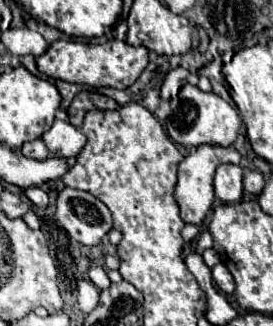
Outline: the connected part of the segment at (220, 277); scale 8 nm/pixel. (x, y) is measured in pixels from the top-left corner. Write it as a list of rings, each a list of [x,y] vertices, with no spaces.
[[[218,263],[212,267],[212,277],[214,277],[214,283],[218,285],[218,289],[222,293],[232,293],[234,291],[234,277],[230,277],[230,271],[226,269],[226,265]]]

